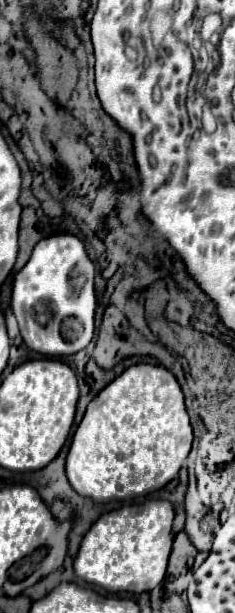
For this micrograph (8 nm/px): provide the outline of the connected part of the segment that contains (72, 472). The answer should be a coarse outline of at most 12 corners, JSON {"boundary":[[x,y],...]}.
{"boundary":[[132,365],[86,407],[66,459],[94,501],[184,465],[176,377]]}

